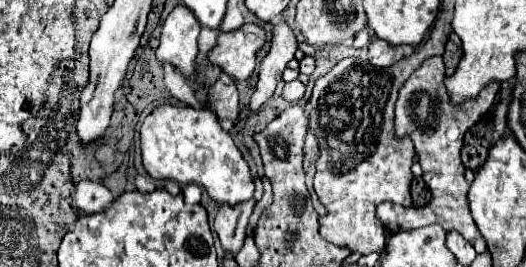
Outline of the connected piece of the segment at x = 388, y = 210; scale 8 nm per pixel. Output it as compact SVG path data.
M431 57L421 63L421 67L407 79L407 83L401 87L397 103L395 103L395 135L397 139L409 137L413 141L413 147L417 151L419 163L423 167L423 179L431 191L431 200L425 207L403 207L391 202L383 202L377 207L377 217L381 223L391 231L407 231L439 223L446 231L459 231L467 241L473 241L477 235L477 225L469 211L467 191L469 183L465 181L465 165L461 163L461 147L465 133L487 113L487 109L493 105L495 93L499 91L499 83L489 83L477 99L469 99L469 103L463 103L461 107L453 107L449 103L449 95L445 91L445 69L441 57Z

